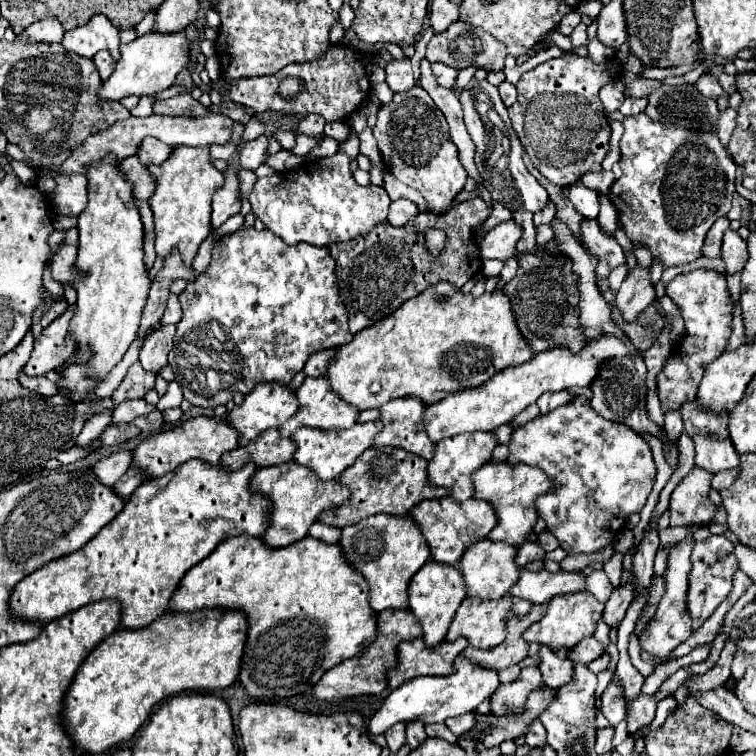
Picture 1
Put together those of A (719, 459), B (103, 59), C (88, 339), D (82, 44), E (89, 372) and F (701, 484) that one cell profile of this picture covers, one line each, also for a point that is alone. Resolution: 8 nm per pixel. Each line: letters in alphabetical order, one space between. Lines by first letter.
A
B
C E
D
F

